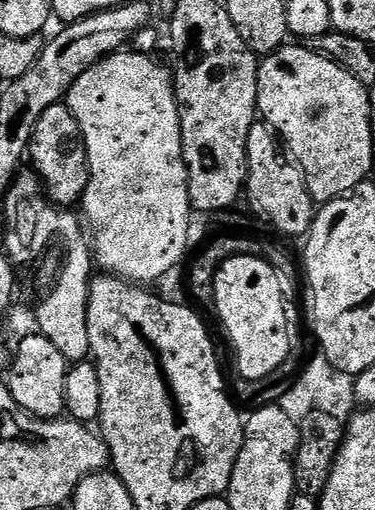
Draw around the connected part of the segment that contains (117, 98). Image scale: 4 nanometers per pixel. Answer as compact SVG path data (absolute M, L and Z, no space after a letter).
M118 52L104 58L99 64L95 64L69 90L67 95L67 105L69 111L79 120L81 131L85 137L85 147L89 157L89 183L85 189L85 195L81 197L80 209L85 209L83 218L86 223L93 225L93 230L97 233L97 250L95 246L95 262L104 273L124 278L134 284L153 284L156 278L161 278L164 274L169 274L181 261L184 263L185 245L189 242L189 214L191 207L189 204L189 177L185 167L185 159L181 157L183 144L181 143L181 117L177 111L177 97L173 91L173 79L168 69L164 70L148 54L134 54L132 52Z

